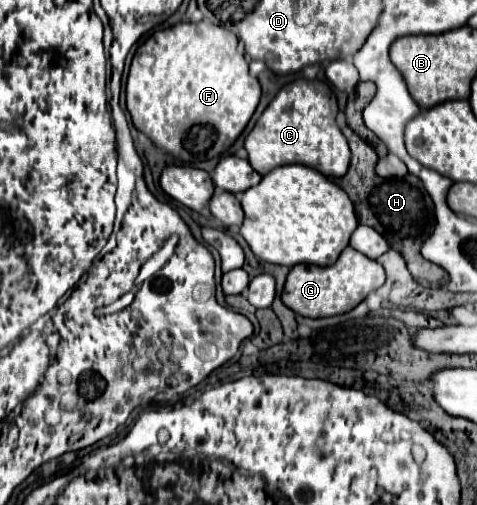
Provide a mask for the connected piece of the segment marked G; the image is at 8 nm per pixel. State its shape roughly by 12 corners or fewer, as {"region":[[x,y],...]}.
{"region":[[347,247],[329,267],[299,263],[283,303],[333,317],[385,283],[381,265]]}

